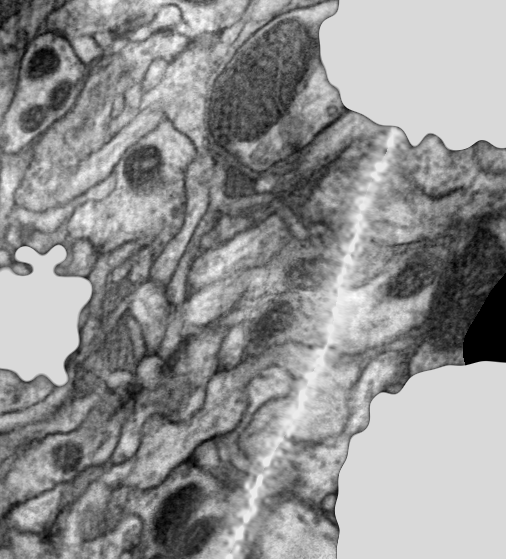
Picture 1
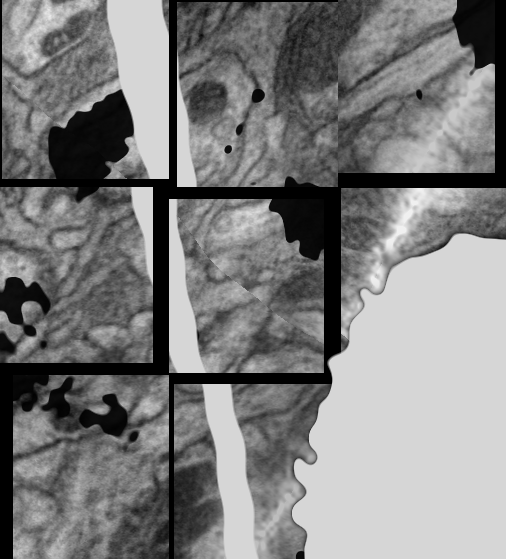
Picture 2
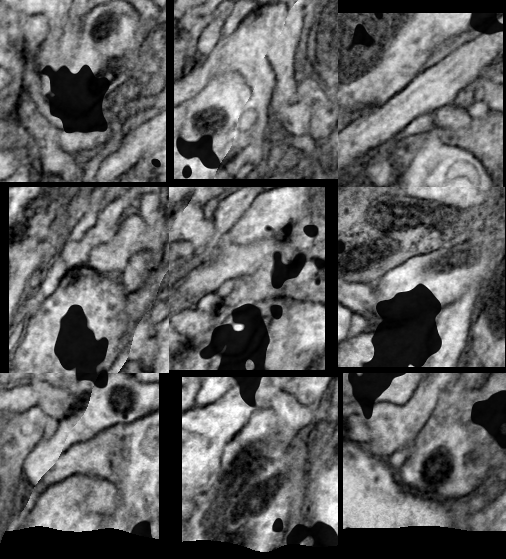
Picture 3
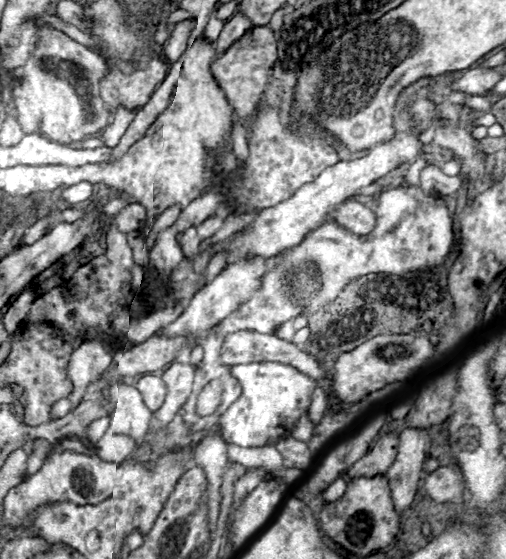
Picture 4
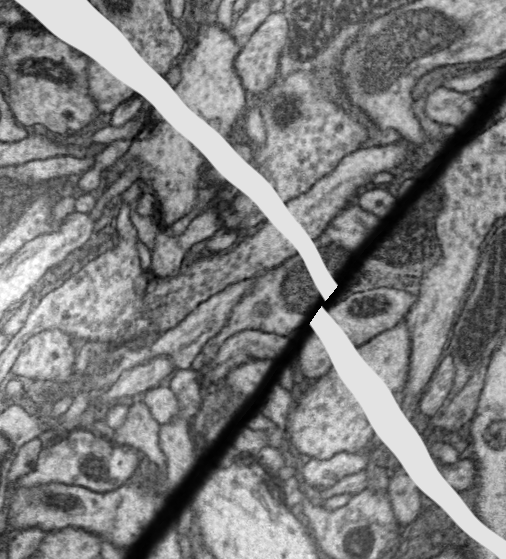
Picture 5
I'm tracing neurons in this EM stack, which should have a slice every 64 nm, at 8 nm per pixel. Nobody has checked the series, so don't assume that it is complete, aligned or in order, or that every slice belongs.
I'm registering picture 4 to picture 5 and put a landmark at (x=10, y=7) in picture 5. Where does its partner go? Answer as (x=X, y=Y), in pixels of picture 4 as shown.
(x=24, y=3)

